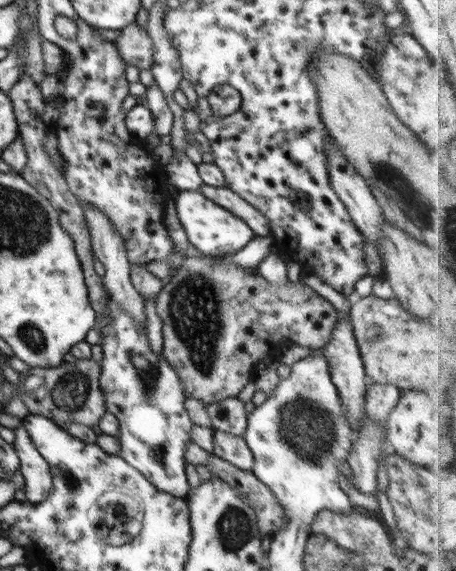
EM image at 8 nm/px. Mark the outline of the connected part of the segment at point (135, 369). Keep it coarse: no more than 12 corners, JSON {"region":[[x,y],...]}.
{"region":[[111,301],[96,350],[117,455],[184,499],[176,369]]}

